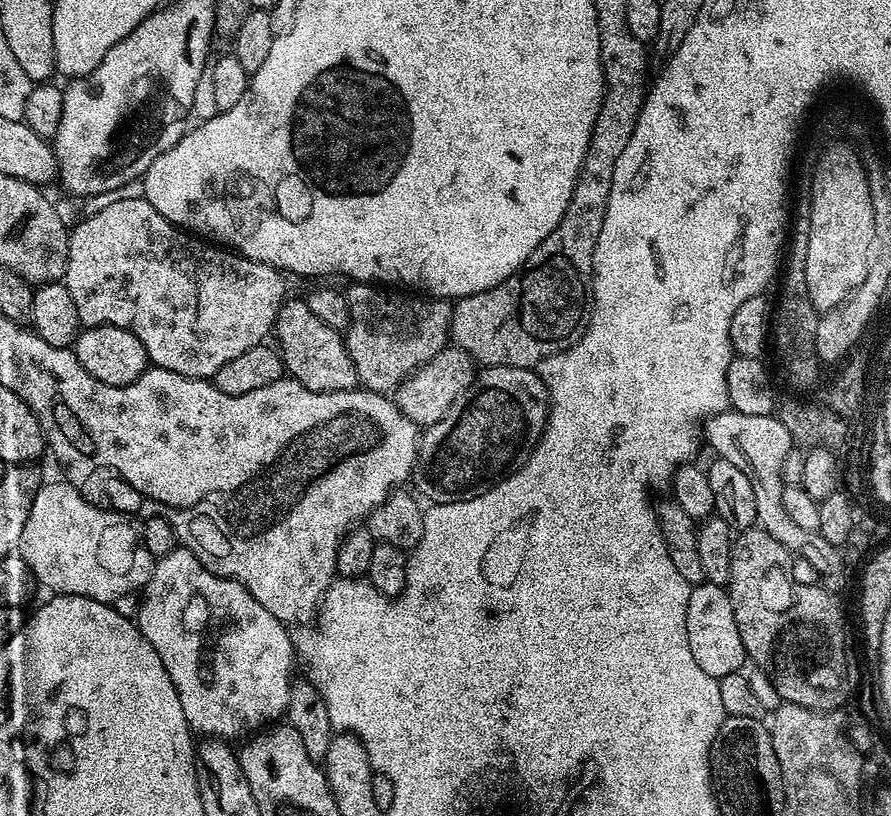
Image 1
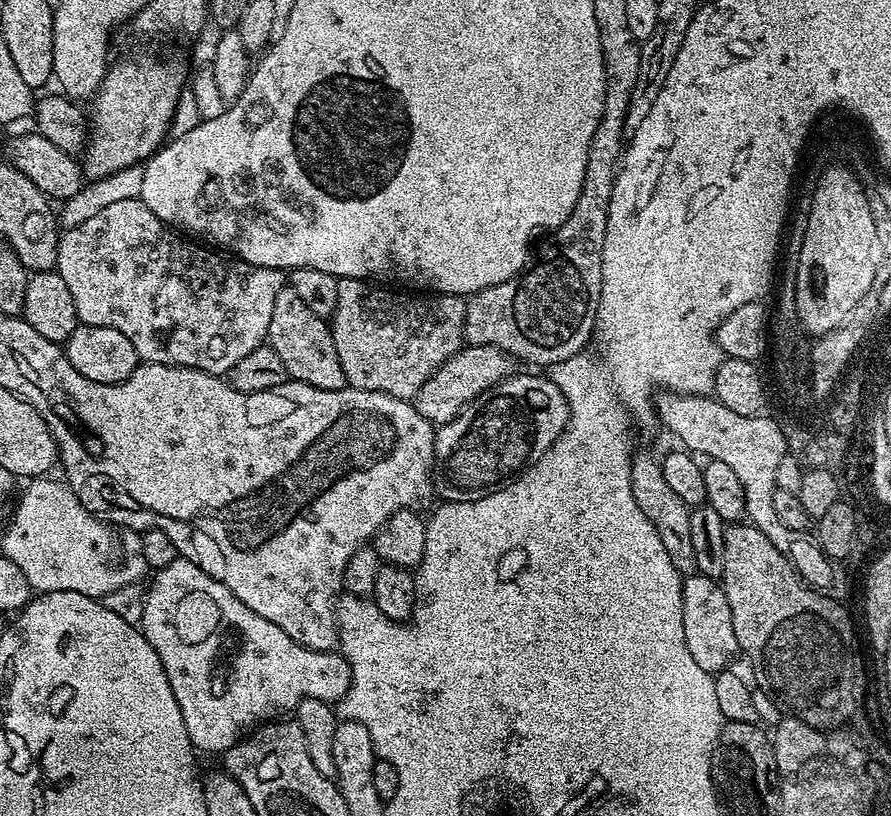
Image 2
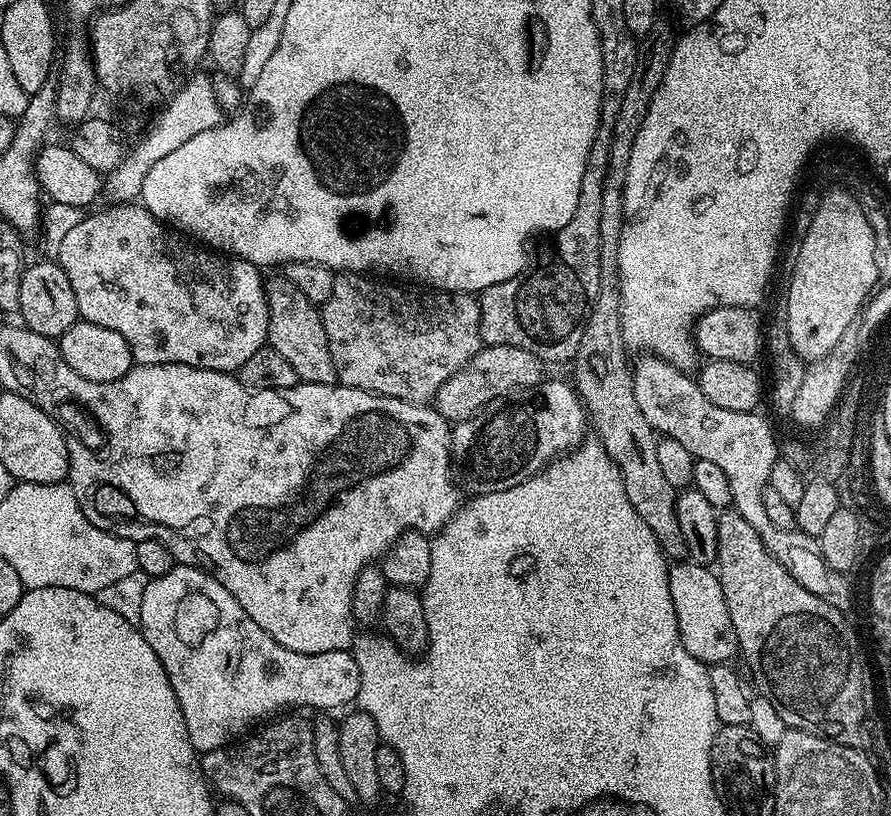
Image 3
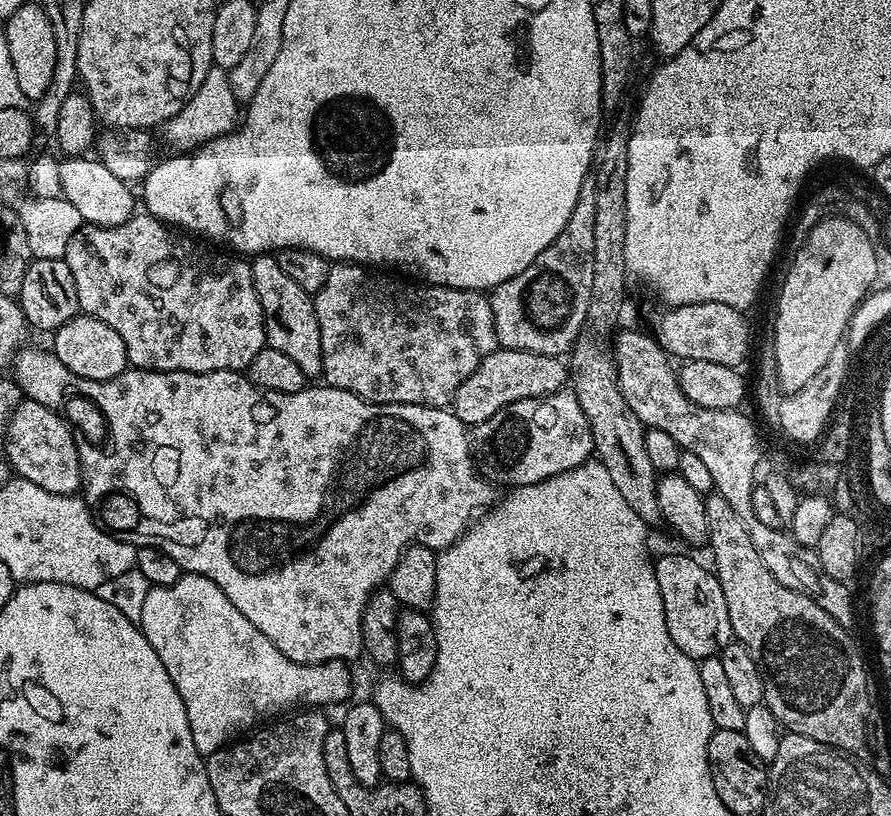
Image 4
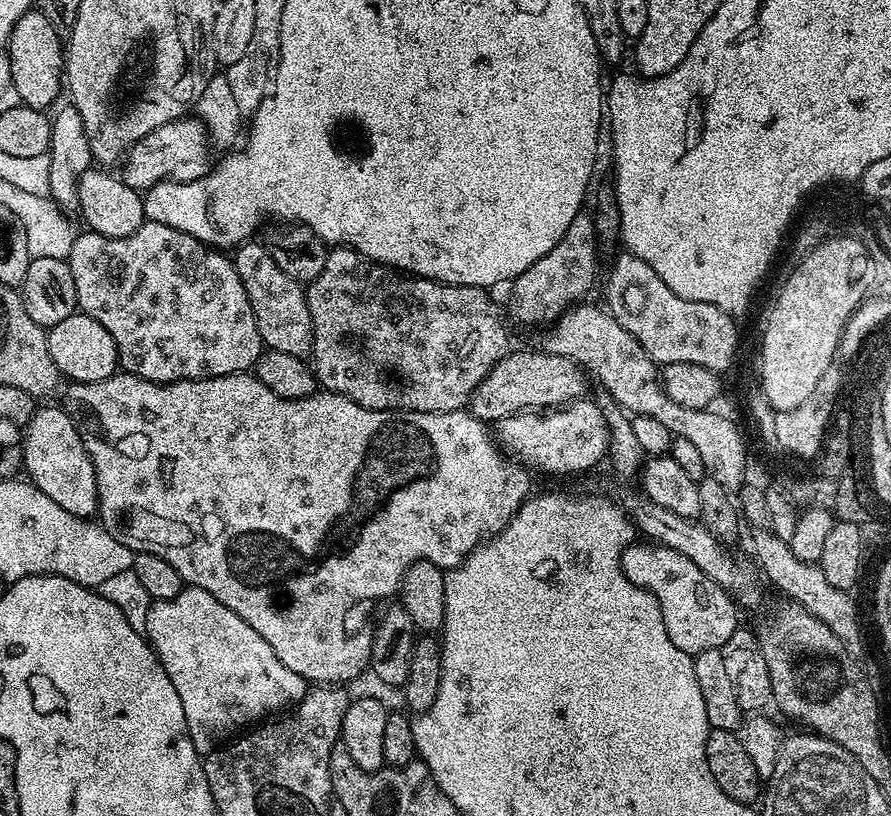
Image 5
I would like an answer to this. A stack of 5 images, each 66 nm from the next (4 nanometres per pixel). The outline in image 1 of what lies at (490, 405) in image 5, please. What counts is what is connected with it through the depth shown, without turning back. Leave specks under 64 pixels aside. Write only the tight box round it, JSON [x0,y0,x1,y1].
[394,346,478,426]

